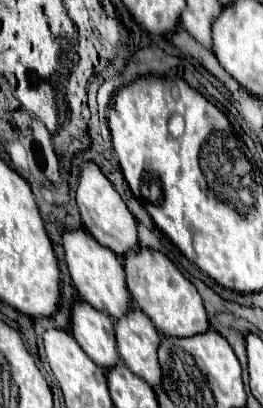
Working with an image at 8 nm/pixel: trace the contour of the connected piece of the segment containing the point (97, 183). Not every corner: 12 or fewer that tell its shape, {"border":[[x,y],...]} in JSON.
{"border":[[97,164],[79,174],[85,230],[123,256],[137,222]]}

